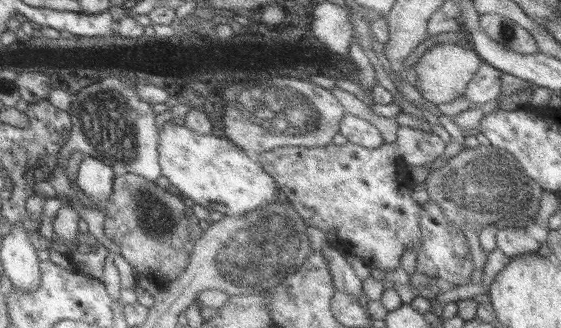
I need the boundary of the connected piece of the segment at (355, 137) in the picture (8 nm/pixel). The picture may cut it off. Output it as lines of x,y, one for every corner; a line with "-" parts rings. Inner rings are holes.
345,114
339,123
338,133
349,143
372,150
378,148
384,141
378,130
361,118

